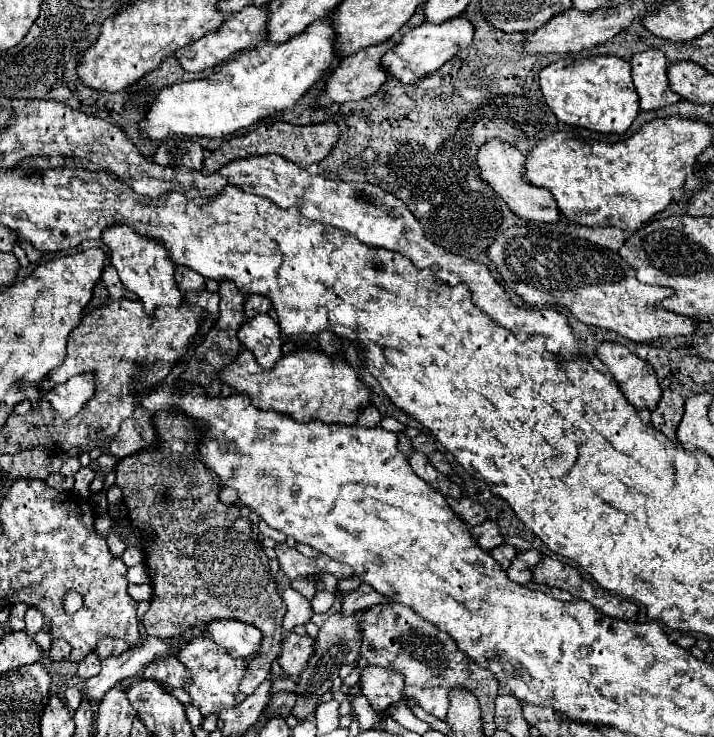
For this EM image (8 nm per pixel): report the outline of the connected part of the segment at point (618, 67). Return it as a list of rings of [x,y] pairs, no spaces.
[[[615,55],[589,59],[563,57],[541,71],[541,91],[549,109],[567,125],[585,127],[597,133],[623,135],[639,113],[639,99],[629,75],[629,61]]]

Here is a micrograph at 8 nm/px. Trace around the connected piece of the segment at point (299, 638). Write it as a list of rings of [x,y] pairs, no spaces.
[[[285,633],[277,663],[289,677],[295,677],[303,671],[303,667],[307,667],[307,659],[313,655],[313,651],[315,651],[315,639],[311,639],[309,635]]]

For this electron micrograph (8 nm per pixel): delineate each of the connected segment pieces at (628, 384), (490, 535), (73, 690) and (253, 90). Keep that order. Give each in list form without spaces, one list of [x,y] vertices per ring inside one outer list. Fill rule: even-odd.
[[[601,343],[597,347],[597,357],[607,365],[623,395],[635,409],[653,411],[657,407],[661,389],[657,375],[647,361],[639,359],[619,343]]]
[[[485,521],[485,523],[477,525],[477,527],[471,527],[469,531],[471,531],[473,539],[477,539],[477,543],[479,543],[479,547],[483,551],[491,551],[493,547],[497,547],[497,545],[503,543],[499,527],[493,521]]]
[[[69,687],[69,689],[65,691],[65,705],[67,705],[71,711],[75,711],[81,701],[83,701],[83,695],[81,695],[81,691],[79,691],[77,687]]]
[[[319,19],[283,45],[275,47],[273,43],[263,43],[249,53],[225,61],[205,79],[163,87],[141,119],[141,137],[161,141],[167,135],[211,139],[233,135],[271,113],[291,109],[295,101],[331,69],[333,57],[333,27],[329,19]]]

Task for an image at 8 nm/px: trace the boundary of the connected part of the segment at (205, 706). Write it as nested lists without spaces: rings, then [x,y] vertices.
[[[205,631],[187,641],[183,647],[177,649],[177,659],[189,669],[191,679],[189,683],[183,687],[189,695],[191,695],[191,703],[203,713],[219,713],[221,709],[233,707],[235,705],[235,695],[237,695],[237,687],[239,687],[239,679],[245,675],[245,661],[233,655],[227,655],[227,651],[223,651],[221,647],[215,647],[215,643],[211,643],[211,639],[205,635]]]

